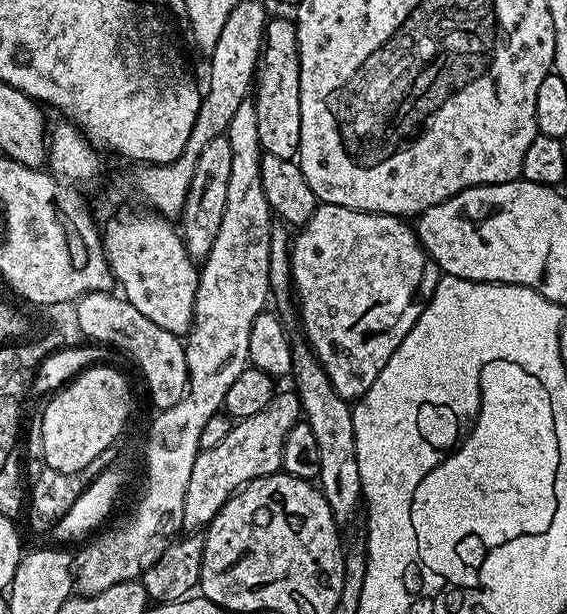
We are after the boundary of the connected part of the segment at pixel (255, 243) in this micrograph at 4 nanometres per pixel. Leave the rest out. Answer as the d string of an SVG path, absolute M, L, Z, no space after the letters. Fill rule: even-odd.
M252 100L239 103L239 111L231 119L227 130L231 143L231 180L227 182L227 207L223 211L223 223L219 223L219 235L215 235L215 247L211 247L209 256L204 258L197 279L197 294L193 304L193 323L184 338L185 358L189 368L189 387L185 396L175 407L162 409L156 415L149 434L145 437L145 486L137 497L137 502L114 523L110 529L102 528L96 535L90 536L75 553L75 589L80 596L99 595L115 583L135 581L140 578L149 553L149 544L157 537L157 532L165 525L168 513L180 514L187 483L191 483L191 467L200 450L200 436L203 427L212 416L220 414L225 404L227 387L239 379L239 375L249 365L249 344L251 343L251 323L255 315L266 308L265 300L270 300L269 292L269 226L271 210L267 195L263 195L261 182L261 158L263 150L259 139L259 120Z

